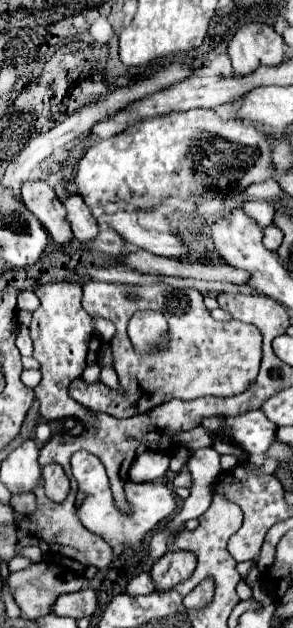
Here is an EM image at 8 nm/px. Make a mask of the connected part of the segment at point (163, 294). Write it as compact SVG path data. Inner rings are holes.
M88 282L84 284L84 296L82 296L82 306L92 318L106 318L116 326L116 336L110 342L114 350L114 368L118 372L122 388L126 388L126 396L120 396L118 392L110 390L104 384L86 384L82 378L74 380L68 388L68 394L82 404L84 408L92 412L104 412L116 418L130 418L134 414L150 412L152 408L168 402L172 399L192 400L205 396L229 397L242 394L250 382L256 380L258 368L260 368L260 358L262 358L262 334L256 326L234 320L234 322L216 322L210 312L206 310L202 302L202 294L192 288L172 288L166 284L156 284L156 286L128 286L128 284L108 284L108 282ZM136 310L156 310L166 316L168 320L168 334L166 334L166 346L160 352L138 352L128 334L126 326L128 320Z

